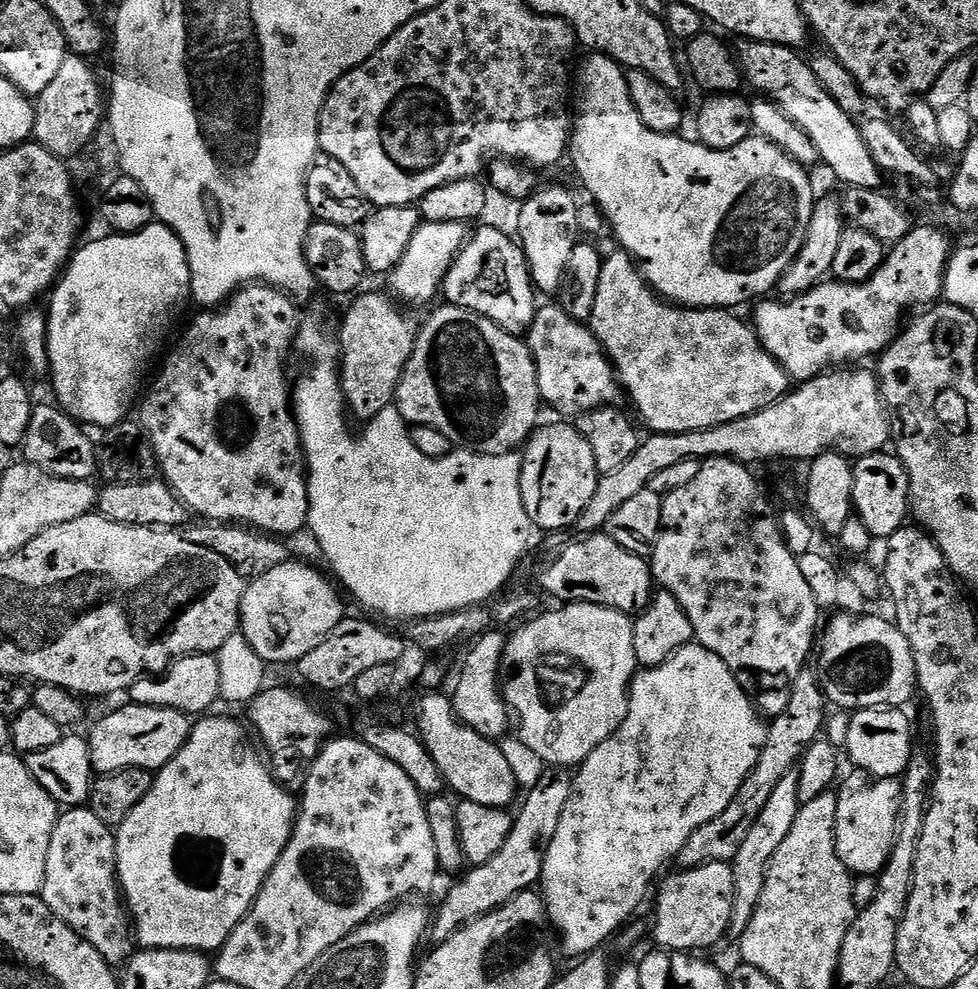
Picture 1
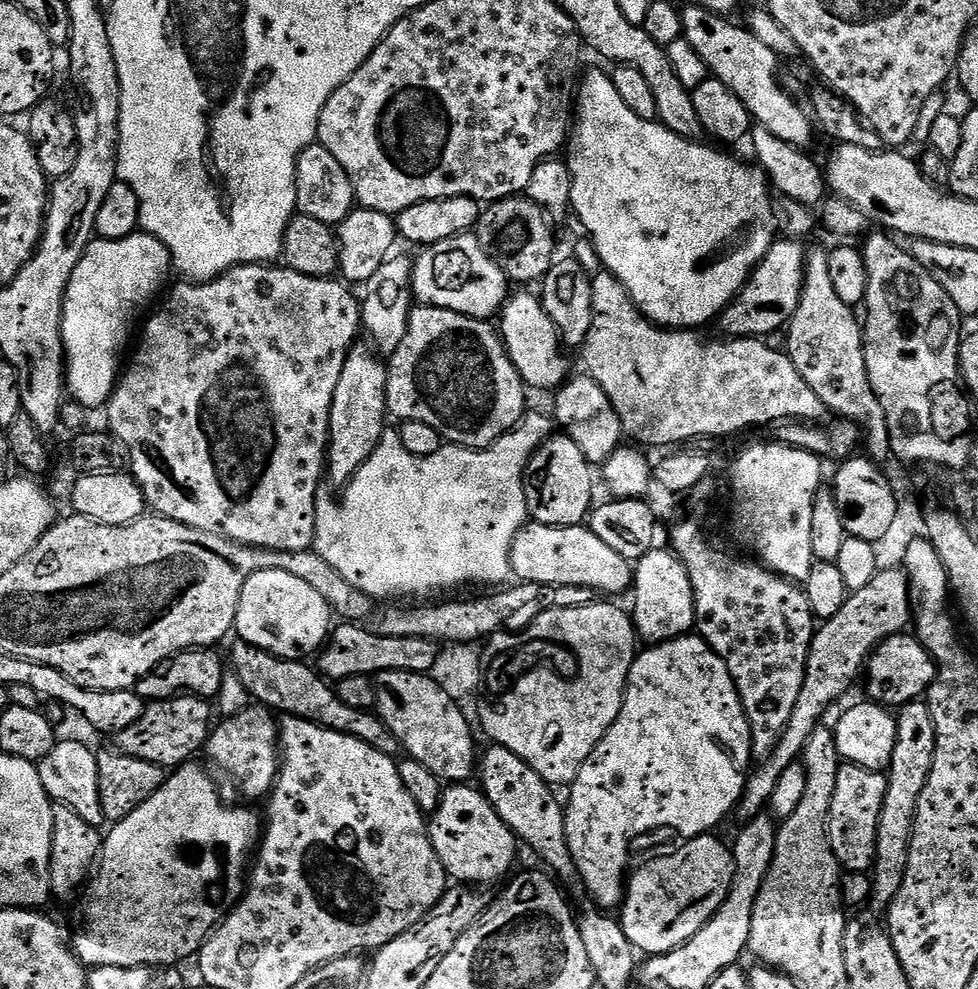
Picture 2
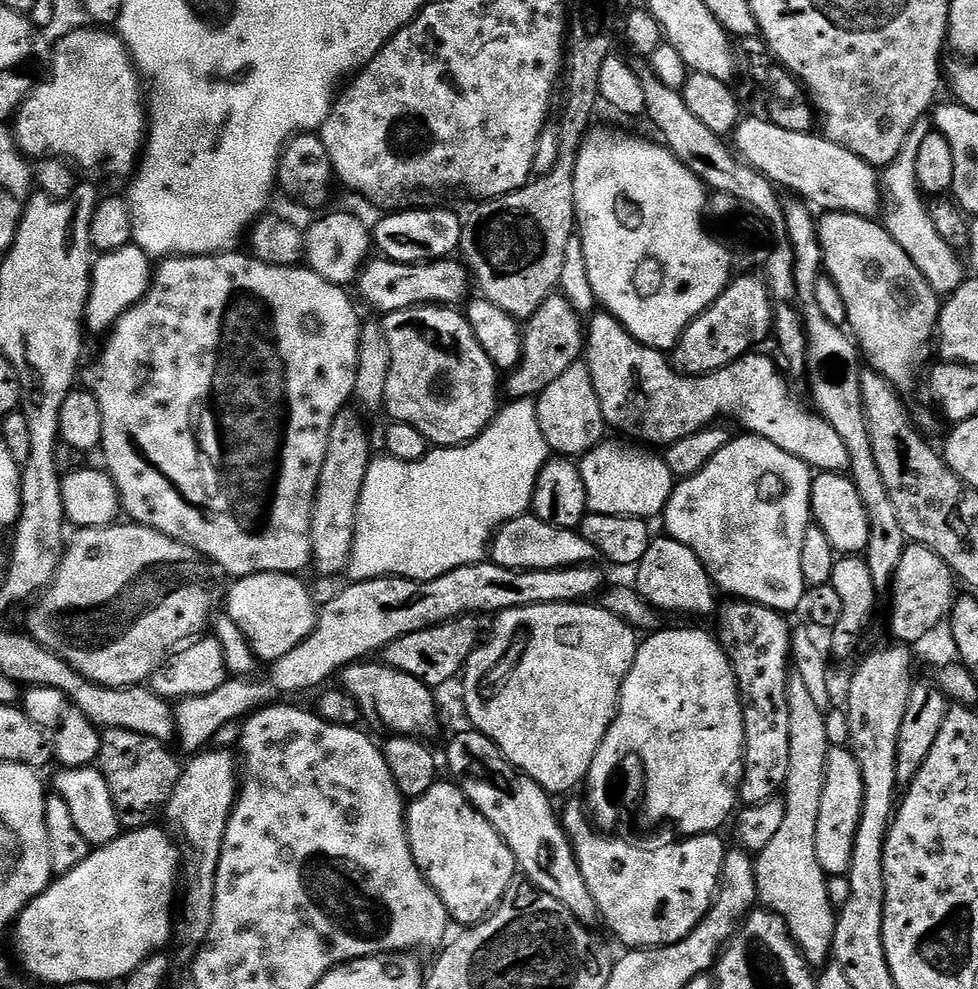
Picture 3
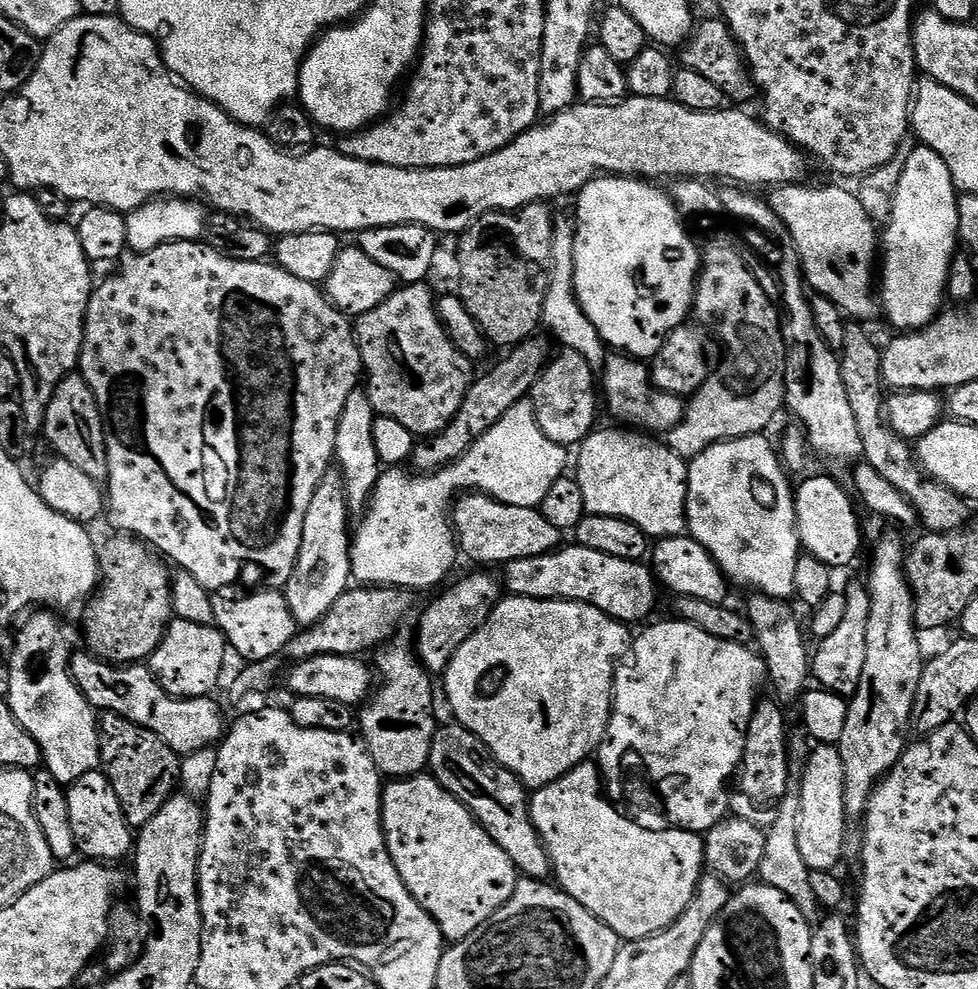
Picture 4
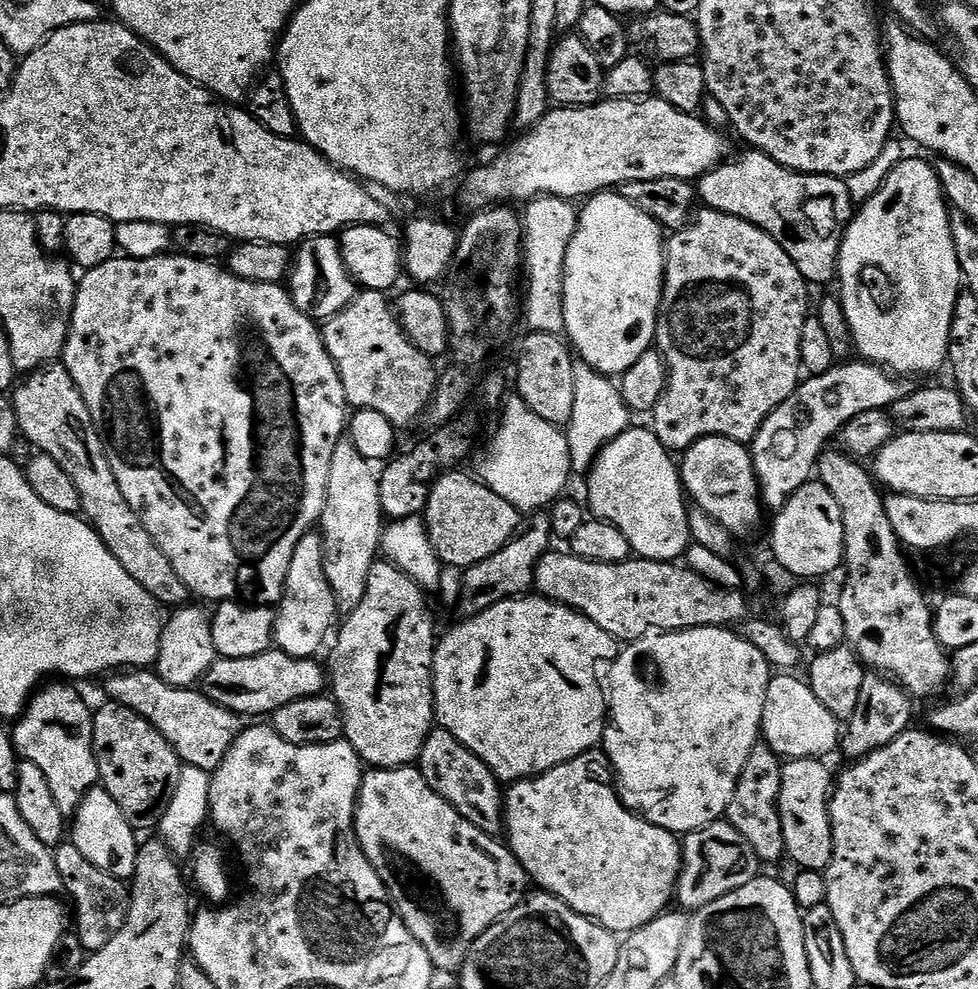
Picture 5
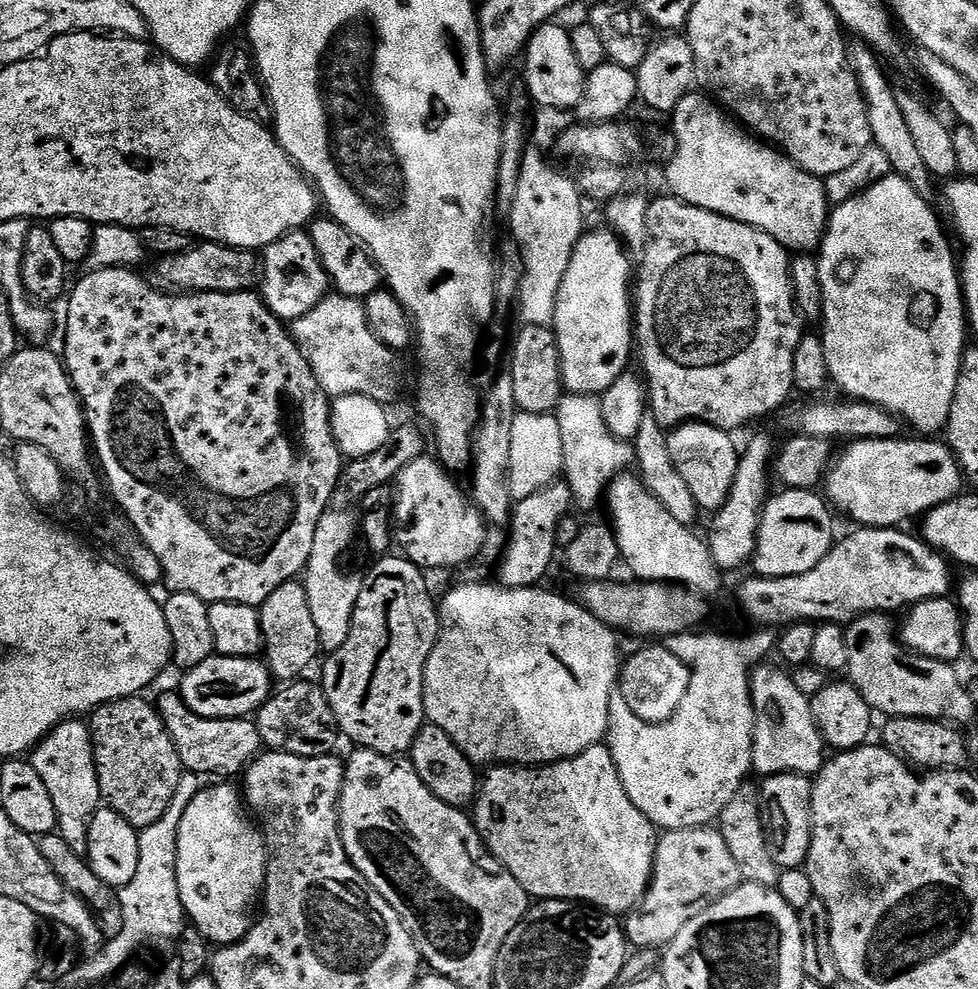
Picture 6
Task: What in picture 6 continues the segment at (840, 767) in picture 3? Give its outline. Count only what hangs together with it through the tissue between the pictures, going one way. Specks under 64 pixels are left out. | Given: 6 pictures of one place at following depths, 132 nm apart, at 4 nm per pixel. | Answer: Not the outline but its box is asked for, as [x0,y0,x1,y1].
[759,772,813,869]

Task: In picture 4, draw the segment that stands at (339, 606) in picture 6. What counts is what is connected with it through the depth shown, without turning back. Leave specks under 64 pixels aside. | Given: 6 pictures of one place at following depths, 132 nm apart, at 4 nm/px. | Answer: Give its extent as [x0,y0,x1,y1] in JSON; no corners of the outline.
[335,386,382,514]

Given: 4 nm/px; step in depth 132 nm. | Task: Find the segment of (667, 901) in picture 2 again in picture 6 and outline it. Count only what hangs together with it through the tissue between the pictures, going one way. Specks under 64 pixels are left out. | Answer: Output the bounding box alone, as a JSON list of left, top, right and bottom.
[474,743,658,914]

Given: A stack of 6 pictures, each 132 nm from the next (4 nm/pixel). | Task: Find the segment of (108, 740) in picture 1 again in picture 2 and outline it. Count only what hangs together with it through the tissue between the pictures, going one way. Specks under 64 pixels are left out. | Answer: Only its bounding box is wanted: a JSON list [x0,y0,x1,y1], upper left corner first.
[115,694,214,770]

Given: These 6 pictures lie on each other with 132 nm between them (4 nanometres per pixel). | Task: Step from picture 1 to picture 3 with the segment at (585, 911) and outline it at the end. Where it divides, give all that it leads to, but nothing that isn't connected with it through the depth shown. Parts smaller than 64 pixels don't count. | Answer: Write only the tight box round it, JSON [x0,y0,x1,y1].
[586,628,744,836]

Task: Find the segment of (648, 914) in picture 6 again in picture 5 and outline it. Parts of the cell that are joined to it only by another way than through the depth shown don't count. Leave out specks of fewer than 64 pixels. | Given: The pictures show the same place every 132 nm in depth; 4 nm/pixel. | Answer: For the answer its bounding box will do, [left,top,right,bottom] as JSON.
[675,822,762,910]

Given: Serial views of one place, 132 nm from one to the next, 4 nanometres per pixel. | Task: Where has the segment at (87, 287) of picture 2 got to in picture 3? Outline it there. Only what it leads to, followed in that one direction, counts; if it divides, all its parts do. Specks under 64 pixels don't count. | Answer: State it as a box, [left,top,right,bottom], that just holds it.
[84,243,153,333]

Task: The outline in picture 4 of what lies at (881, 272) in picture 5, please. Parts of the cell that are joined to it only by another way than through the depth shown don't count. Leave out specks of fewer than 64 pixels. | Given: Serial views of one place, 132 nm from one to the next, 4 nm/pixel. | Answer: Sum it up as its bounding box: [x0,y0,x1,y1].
[878,146,960,330]

